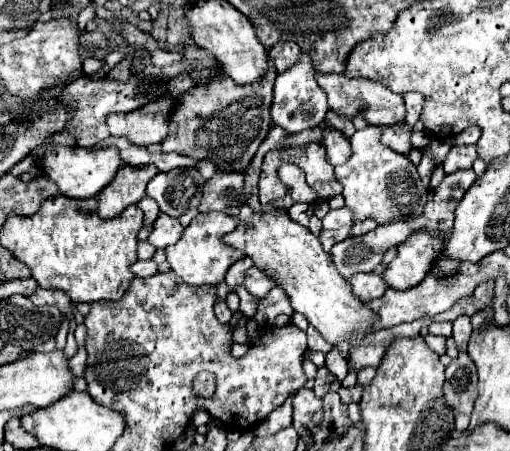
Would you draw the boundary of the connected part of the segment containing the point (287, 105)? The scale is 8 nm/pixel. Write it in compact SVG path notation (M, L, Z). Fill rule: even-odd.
M308 52L300 54L300 60L288 68L284 74L276 76L274 82L274 100L272 100L272 120L276 126L284 128L290 134L302 132L306 128L314 128L324 124L328 112L328 98L326 92L318 86L314 78L316 70L312 66L312 58Z

